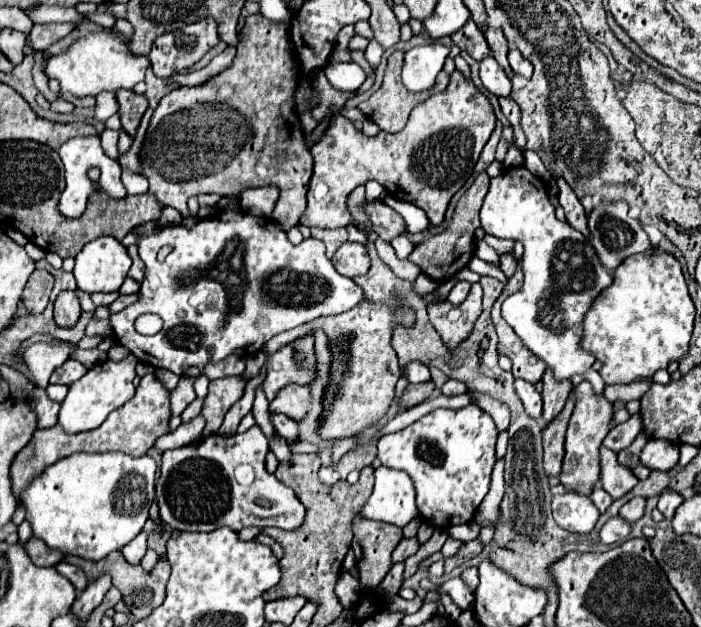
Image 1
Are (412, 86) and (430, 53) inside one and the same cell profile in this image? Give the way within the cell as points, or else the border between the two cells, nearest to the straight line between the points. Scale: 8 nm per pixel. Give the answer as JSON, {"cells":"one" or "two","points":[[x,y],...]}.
{"cells":"one","points":[[421,70]]}

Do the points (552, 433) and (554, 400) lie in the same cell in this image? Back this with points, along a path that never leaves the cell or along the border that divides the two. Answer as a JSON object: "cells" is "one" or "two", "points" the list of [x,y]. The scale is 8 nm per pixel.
{"cells":"two","points":[[543,426],[547,425],[561,413],[569,394],[572,393]]}

